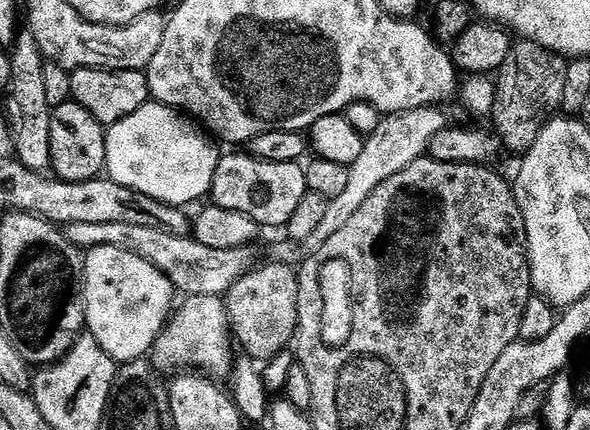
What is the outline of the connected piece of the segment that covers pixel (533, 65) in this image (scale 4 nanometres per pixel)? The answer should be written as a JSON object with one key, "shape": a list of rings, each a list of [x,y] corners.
{"shape":[[[531,40],[513,41],[512,50],[506,56],[504,65],[498,71],[498,83],[496,85],[496,103],[490,115],[491,121],[496,121],[495,131],[502,139],[503,145],[512,150],[526,152],[538,140],[538,132],[547,124],[548,119],[557,113],[563,100],[563,88],[566,83],[568,62],[553,50],[548,50],[542,44]]]}

